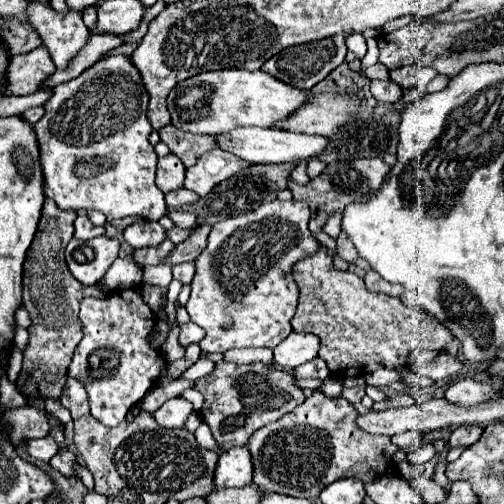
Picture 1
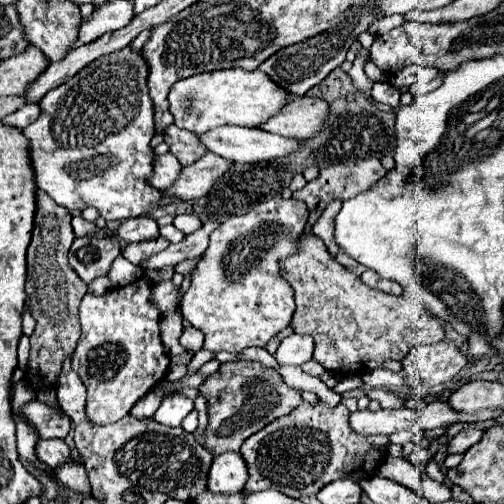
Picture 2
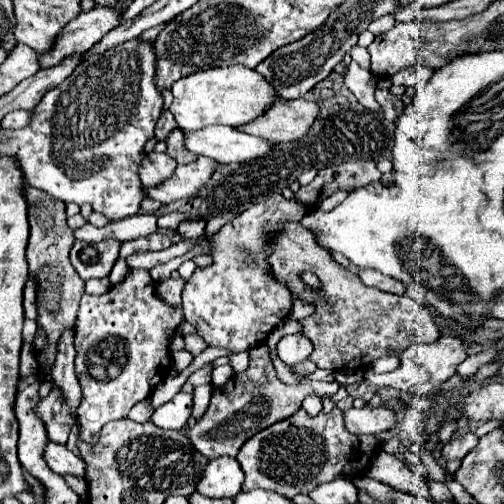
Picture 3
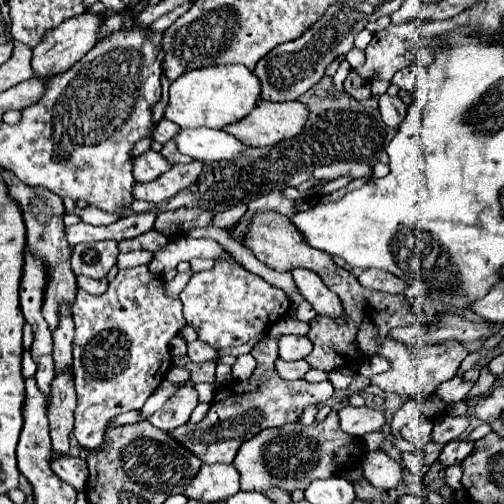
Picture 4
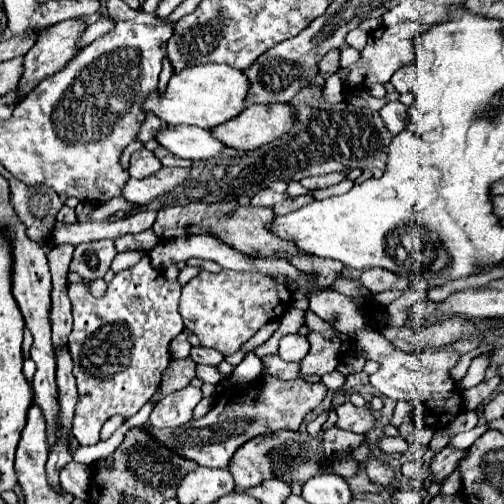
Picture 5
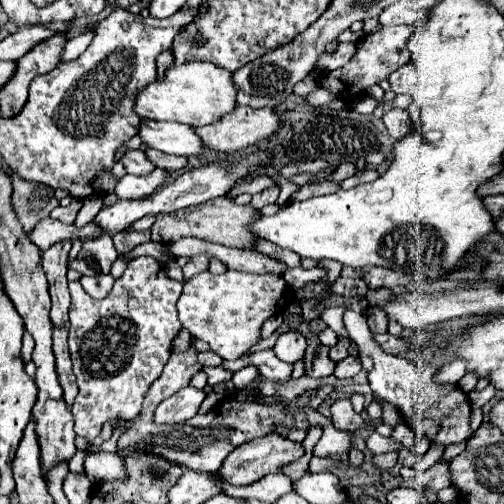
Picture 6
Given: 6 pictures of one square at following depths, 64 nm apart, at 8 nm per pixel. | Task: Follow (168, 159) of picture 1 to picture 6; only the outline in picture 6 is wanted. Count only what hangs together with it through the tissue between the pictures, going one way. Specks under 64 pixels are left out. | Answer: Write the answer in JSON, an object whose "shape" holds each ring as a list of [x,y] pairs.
{"shape":[[[130,150],[130,152],[126,152],[124,154],[124,166],[126,166],[128,174],[134,174],[134,176],[146,176],[146,174],[150,174],[156,168],[148,160],[144,150]]]}

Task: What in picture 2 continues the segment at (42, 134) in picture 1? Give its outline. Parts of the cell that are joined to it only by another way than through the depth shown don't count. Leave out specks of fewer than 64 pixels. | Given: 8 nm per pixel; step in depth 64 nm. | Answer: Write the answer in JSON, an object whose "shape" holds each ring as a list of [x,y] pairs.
{"shape":[[[128,48],[116,50],[100,60],[94,60],[64,86],[54,88],[40,100],[40,118],[24,128],[32,148],[32,166],[36,168],[36,186],[44,190],[56,204],[68,210],[84,210],[94,206],[102,218],[128,220],[152,214],[160,208],[162,192],[148,184],[154,168],[154,150],[150,140],[154,136],[152,100],[146,86],[146,68],[138,52]]]}

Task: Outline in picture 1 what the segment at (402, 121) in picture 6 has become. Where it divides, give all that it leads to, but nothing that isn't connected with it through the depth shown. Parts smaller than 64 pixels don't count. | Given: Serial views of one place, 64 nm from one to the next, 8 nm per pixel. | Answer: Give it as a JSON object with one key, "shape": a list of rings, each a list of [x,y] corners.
{"shape":[[[372,80],[370,92],[382,102],[398,102],[402,98],[402,88],[392,80]]]}

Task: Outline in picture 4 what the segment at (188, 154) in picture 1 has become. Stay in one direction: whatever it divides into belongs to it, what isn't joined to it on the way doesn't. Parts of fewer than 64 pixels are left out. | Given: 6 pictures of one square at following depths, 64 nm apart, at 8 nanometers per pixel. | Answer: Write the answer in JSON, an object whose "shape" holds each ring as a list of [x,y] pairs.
{"shape":[[[174,138],[168,140],[168,142],[164,144],[164,148],[162,148],[162,156],[166,156],[172,164],[190,164],[190,162],[192,162],[190,156],[180,154],[180,150],[176,148],[176,140],[174,140]]]}

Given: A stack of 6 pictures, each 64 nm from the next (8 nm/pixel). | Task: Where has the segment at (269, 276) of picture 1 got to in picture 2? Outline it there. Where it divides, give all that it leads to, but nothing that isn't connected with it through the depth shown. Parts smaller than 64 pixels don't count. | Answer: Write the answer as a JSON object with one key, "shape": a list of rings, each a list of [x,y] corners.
{"shape":[[[272,198],[258,204],[244,216],[230,216],[210,234],[210,246],[198,260],[192,274],[192,286],[186,292],[180,312],[196,328],[204,332],[204,350],[210,352],[240,352],[248,346],[266,346],[274,336],[288,328],[294,316],[294,288],[280,276],[280,260],[298,252],[300,236],[308,222],[308,206],[300,200]]]}

